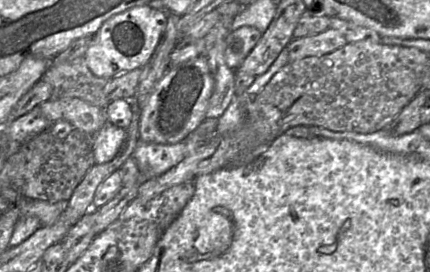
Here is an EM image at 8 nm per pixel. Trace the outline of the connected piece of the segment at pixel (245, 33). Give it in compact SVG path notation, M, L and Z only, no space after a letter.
M242 26L231 30L225 38L225 61L236 70L260 40L262 33L255 27Z

